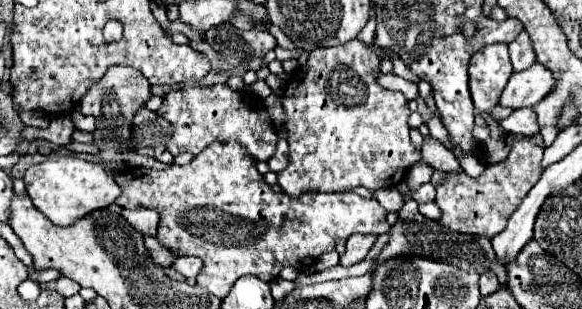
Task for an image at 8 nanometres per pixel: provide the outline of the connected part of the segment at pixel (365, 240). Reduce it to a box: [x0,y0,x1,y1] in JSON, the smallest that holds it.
[340,235,376,267]

